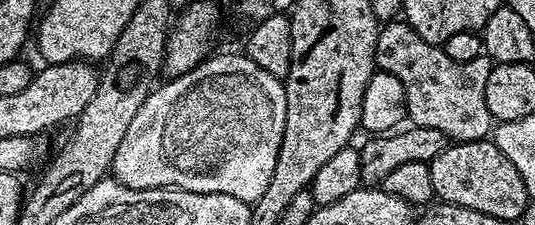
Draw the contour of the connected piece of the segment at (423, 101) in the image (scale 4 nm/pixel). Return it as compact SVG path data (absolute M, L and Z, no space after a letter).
M397 18L379 27L374 62L381 71L391 72L396 74L396 78L400 78L406 95L406 114L411 125L440 130L440 134L444 134L450 142L484 140L491 135L492 117L488 102L484 100L484 86L488 86L488 74L492 67L489 56L477 56L472 58L472 62L452 62L445 47L424 42L424 38L420 38L420 34L416 34L416 30L412 30L405 19Z

